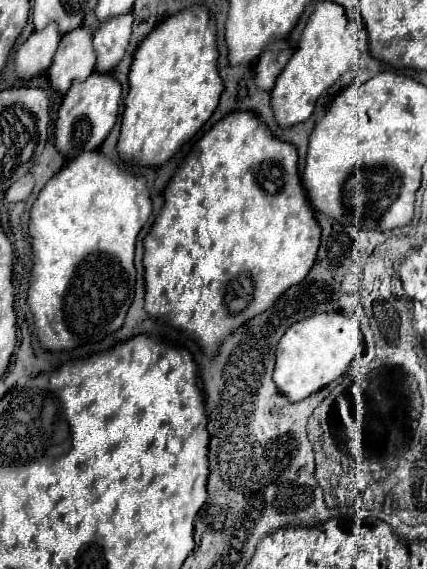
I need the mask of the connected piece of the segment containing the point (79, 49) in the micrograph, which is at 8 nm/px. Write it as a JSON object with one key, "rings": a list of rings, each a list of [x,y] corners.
{"rings":[[[76,27],[74,31],[62,35],[52,67],[48,69],[50,85],[58,93],[66,93],[74,79],[84,81],[86,75],[94,71],[94,63],[96,55],[92,47],[92,31],[86,27]]]}

